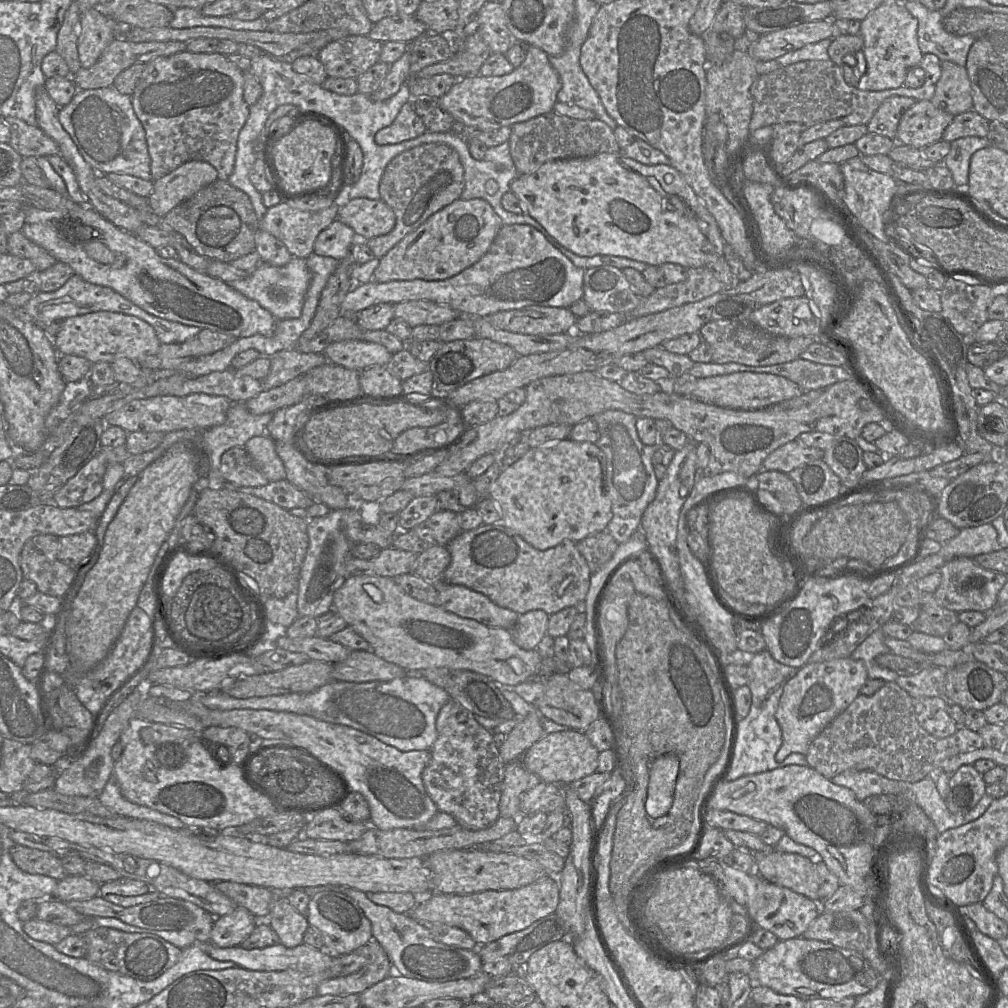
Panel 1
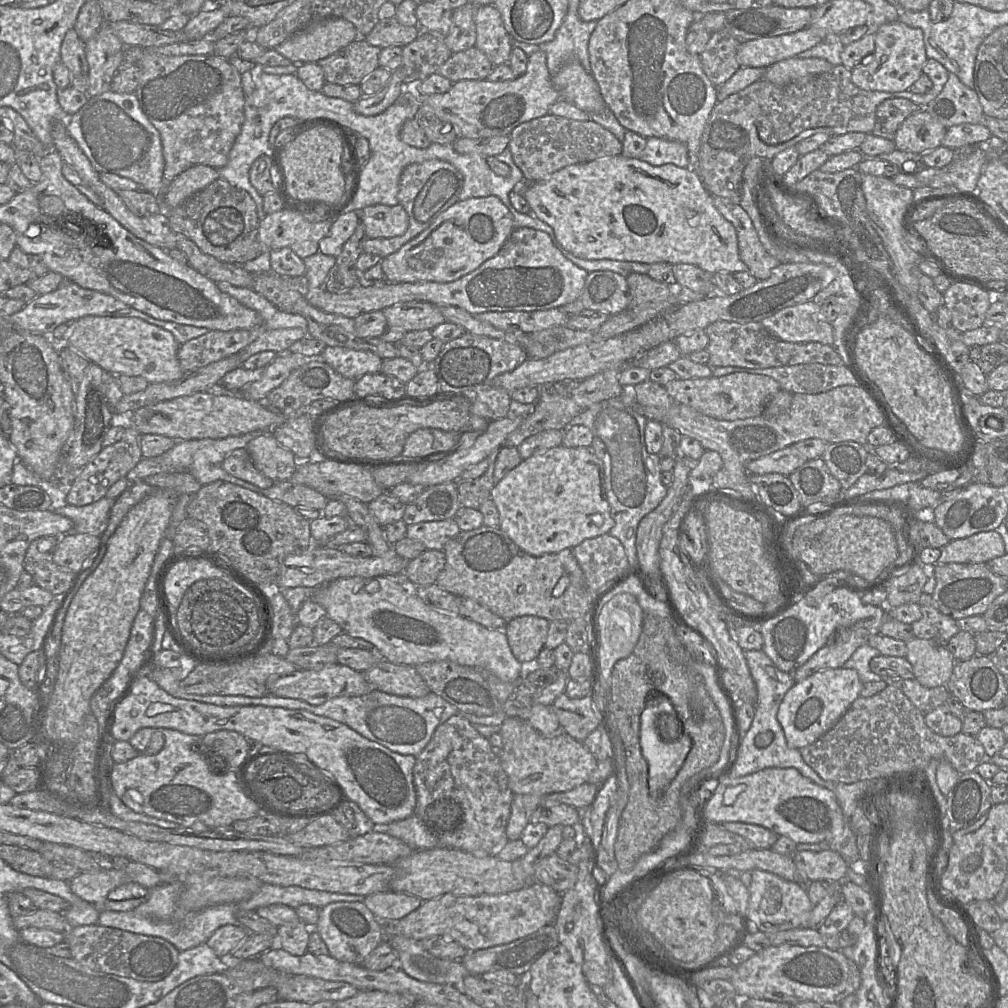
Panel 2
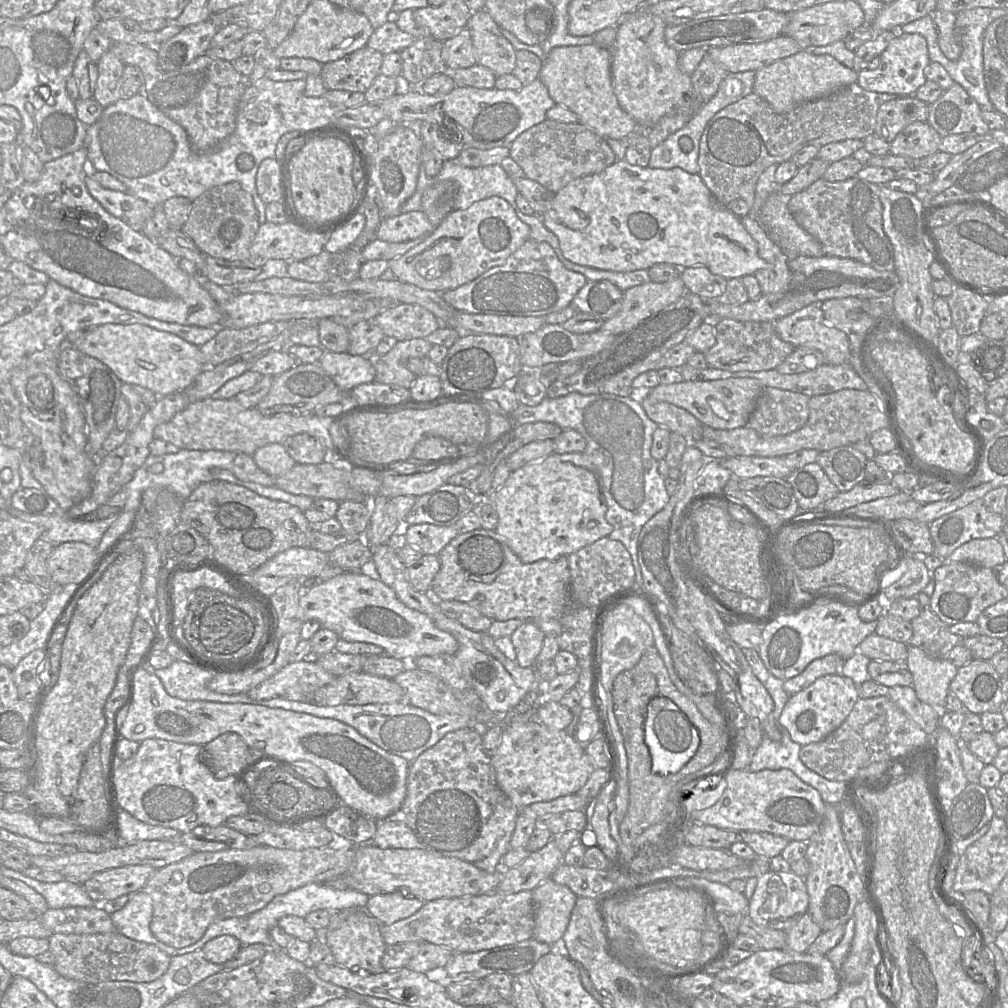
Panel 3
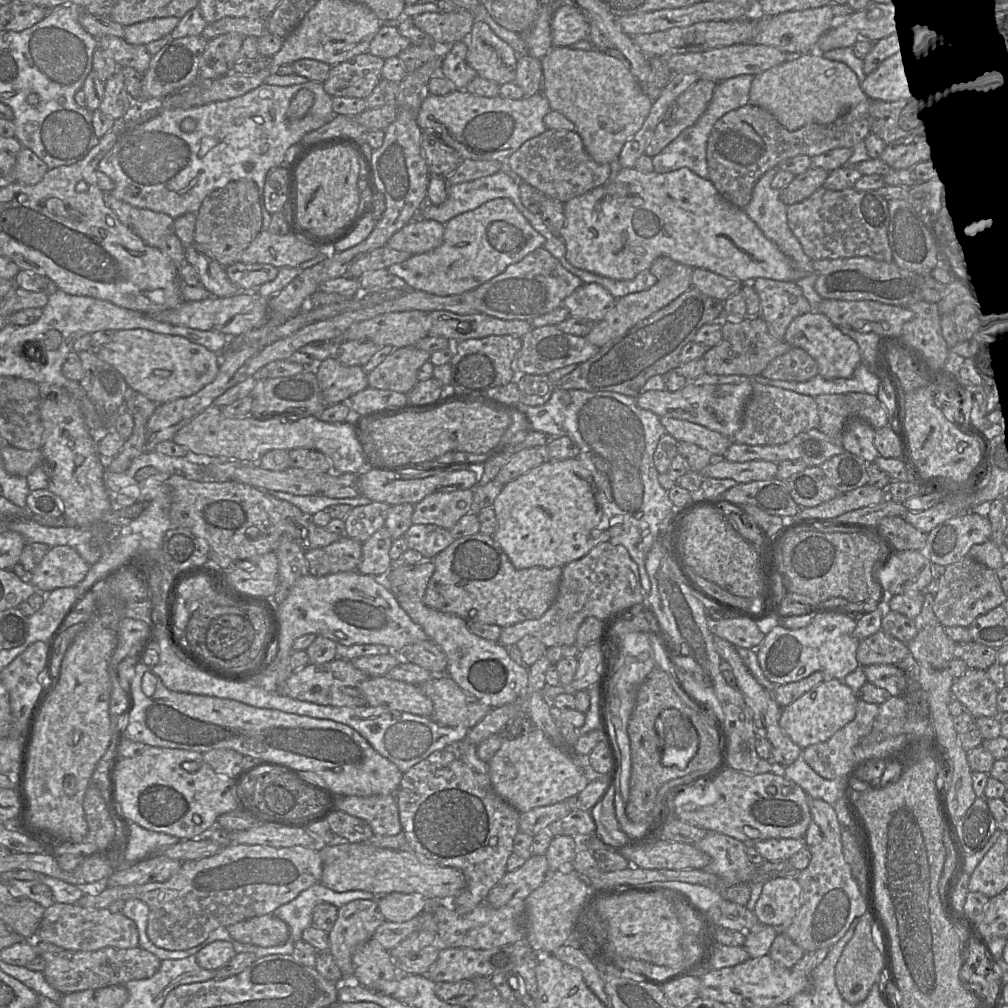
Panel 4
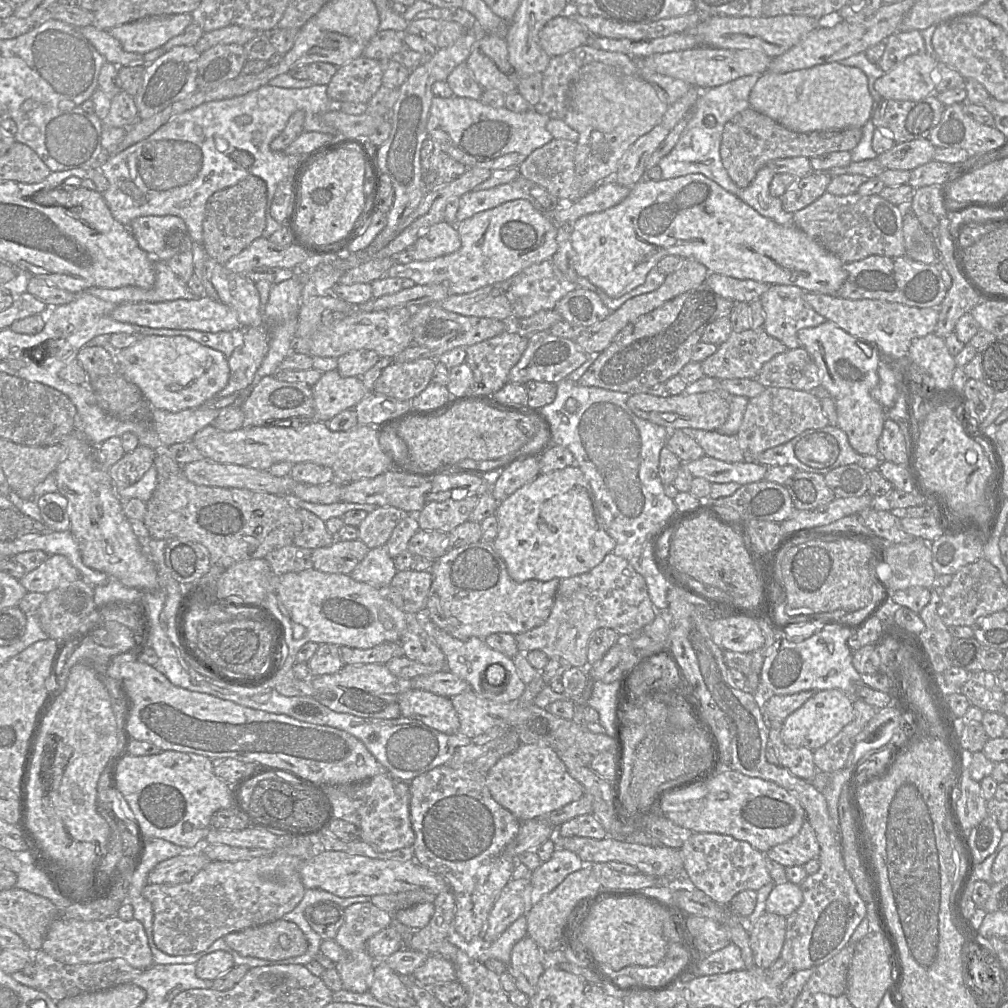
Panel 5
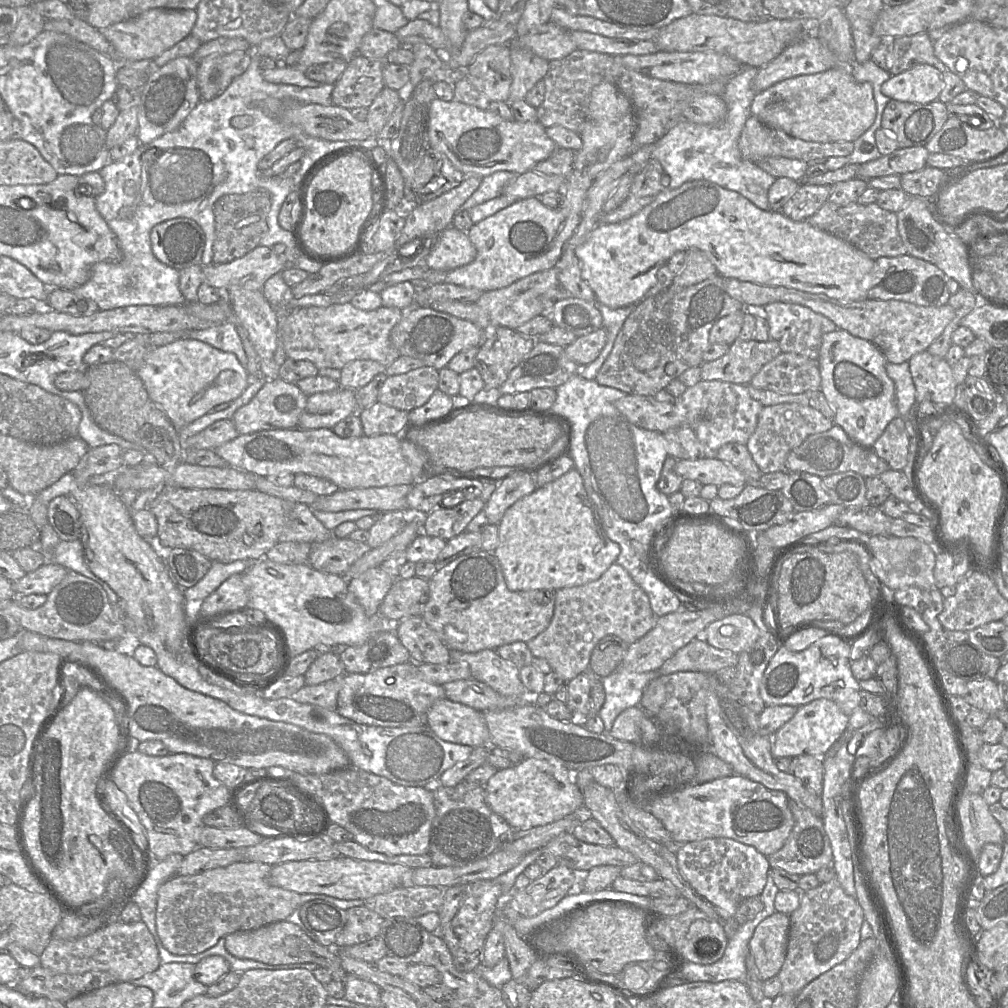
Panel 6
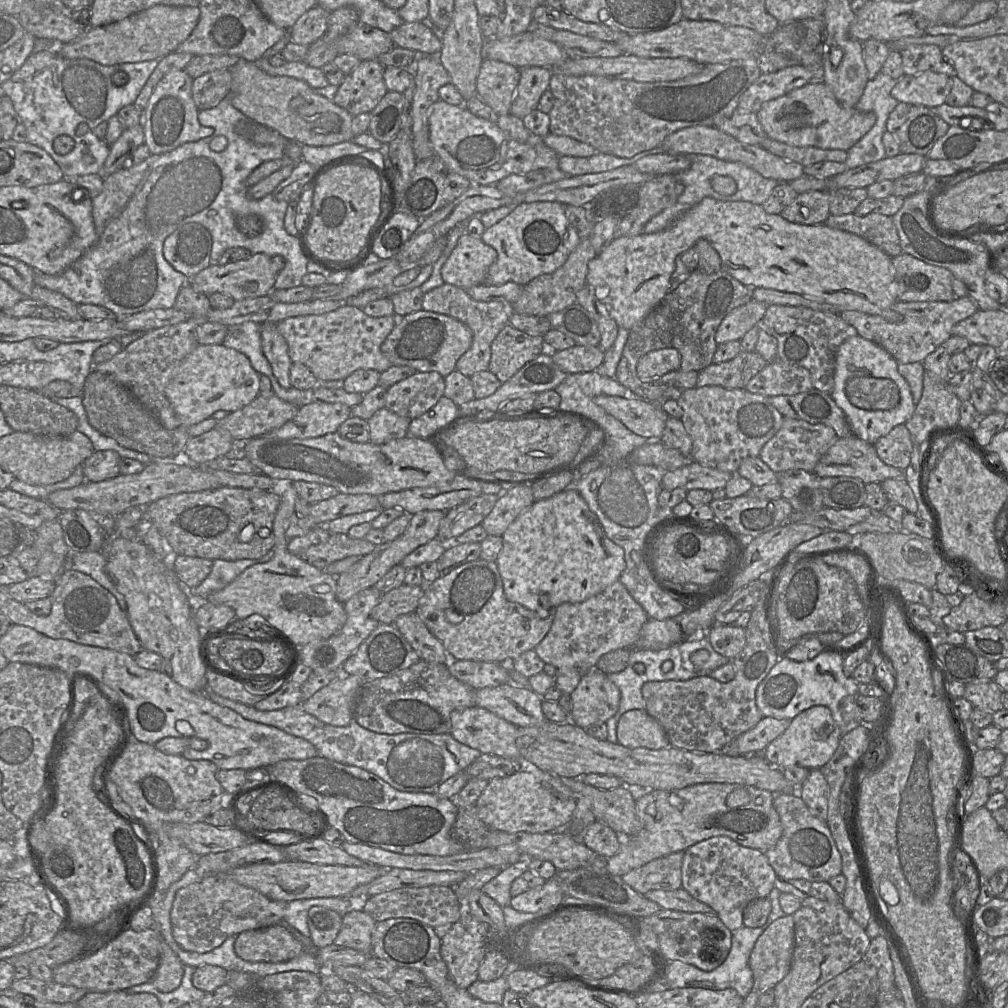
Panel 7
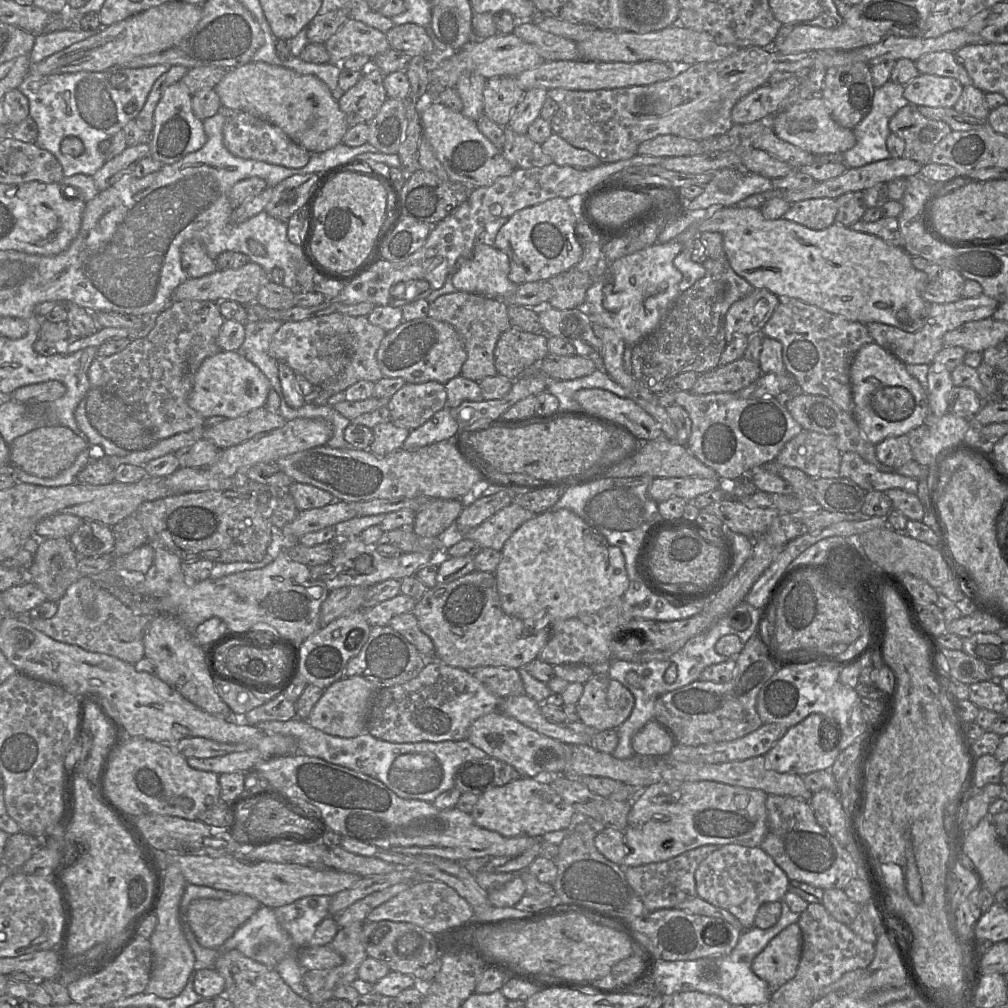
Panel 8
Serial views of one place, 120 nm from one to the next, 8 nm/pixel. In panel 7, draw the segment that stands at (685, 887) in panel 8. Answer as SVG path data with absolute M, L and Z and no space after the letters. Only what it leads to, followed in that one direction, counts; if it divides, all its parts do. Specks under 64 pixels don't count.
M684 851L654 859L622 876L639 894L651 890L677 890L682 887L681 868Z

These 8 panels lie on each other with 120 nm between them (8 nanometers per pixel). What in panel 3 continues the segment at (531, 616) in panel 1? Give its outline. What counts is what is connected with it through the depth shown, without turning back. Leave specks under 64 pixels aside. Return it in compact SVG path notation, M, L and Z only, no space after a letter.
M531 620L521 624L510 636L515 647L516 662L522 668L532 668L543 647L545 634Z

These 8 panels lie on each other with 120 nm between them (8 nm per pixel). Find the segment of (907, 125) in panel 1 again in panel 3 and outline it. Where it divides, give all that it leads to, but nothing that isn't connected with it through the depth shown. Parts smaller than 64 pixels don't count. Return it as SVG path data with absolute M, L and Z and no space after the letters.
M928 122L906 126L890 143L890 153L919 160L939 151L942 137Z

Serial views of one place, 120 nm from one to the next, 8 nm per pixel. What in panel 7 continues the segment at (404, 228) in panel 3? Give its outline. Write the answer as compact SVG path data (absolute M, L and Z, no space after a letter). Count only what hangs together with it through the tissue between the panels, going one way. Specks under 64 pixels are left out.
M467 232L462 234L441 268L441 276L445 283L462 289L484 284L489 267L496 261L497 251L485 244L481 238L471 236Z

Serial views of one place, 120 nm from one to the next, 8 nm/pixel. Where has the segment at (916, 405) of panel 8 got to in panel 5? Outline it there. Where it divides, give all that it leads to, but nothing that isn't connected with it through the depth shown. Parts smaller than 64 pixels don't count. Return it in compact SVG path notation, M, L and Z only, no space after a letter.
M829 320L816 327L803 328L797 335L801 346L811 355L819 369L821 385L836 403L837 426L846 433L850 445L860 454L874 455L881 462L885 461L878 451L878 439L884 421L888 418L887 410L871 396L871 390L879 382L879 349L847 333Z

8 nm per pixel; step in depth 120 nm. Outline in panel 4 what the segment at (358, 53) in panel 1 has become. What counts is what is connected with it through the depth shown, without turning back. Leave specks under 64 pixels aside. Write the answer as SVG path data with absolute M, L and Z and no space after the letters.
M365 52L332 65L322 83L324 90L332 97L366 99L382 79L384 61Z

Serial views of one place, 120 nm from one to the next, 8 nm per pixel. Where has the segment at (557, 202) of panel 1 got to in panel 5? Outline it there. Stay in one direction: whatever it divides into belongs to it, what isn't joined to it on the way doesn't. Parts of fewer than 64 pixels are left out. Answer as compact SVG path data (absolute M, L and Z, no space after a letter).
M693 173L671 179L654 181L644 178L630 188L628 196L619 204L602 212L591 213L580 217L570 225L570 241L573 248L573 267L578 276L586 278L593 285L602 289L609 297L618 298L642 285L652 268L667 255L678 255L682 258L693 258L705 265L709 272L719 273L740 280L750 279L767 284L795 285L806 292L838 295L838 290L846 280L844 263L834 254L828 252L819 243L812 240L805 232L795 227L785 227L759 214L750 205L722 188L719 184L701 173Z

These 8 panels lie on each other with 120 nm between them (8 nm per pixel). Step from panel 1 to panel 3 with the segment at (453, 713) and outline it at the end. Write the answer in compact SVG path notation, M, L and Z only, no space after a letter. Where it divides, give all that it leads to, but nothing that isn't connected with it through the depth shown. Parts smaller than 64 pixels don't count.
M468 727L447 733L439 742L425 750L411 763L407 776L406 796L401 806L399 815L413 831L418 842L420 843L420 849L424 849L434 855L459 858L484 871L493 873L501 869L501 860L503 856L511 849L510 840L515 829L516 820L520 809L521 808L517 808L499 788L496 781L494 768L492 766L491 757L488 757L483 750L482 736L475 729Z

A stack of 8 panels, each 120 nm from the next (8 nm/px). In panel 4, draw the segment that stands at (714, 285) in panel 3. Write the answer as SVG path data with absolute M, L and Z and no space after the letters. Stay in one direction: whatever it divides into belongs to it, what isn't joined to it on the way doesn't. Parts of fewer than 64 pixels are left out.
M694 268L692 277L693 287L702 293L722 301L741 291L744 283L726 278L703 268Z

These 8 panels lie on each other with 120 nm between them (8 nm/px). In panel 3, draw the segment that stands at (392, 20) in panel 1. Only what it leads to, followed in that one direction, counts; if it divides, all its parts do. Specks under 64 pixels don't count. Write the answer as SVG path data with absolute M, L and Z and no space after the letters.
M387 21L374 29L368 39L367 46L383 55L401 52L416 39L409 33L402 31L395 22Z

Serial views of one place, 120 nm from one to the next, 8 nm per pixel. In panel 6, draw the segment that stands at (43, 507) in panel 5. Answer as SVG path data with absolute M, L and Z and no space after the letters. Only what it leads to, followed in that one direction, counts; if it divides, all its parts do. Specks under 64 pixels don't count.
M59 496L47 505L48 522L62 541L80 538L80 513L70 496Z

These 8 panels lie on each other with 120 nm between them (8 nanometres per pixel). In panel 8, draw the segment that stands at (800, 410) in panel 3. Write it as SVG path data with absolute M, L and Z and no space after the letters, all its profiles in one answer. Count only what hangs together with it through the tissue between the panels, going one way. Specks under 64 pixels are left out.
M803 429L785 444L775 461L798 468L810 478L840 478L841 455L834 436Z

